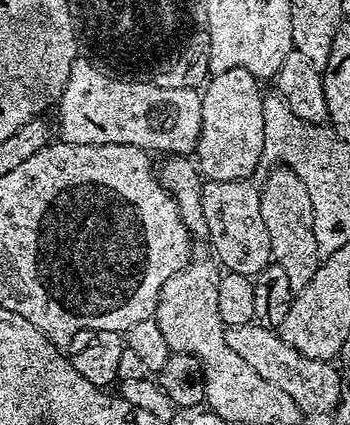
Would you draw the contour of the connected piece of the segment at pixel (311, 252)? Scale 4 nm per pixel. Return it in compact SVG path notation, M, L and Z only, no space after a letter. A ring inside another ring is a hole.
M274 168L266 178L266 183L261 183L259 200L260 216L264 216L264 224L268 228L268 236L272 240L272 262L273 265L284 268L288 275L288 281L292 284L295 292L300 291L316 276L316 268L320 261L320 251L316 242L316 235L313 232L313 208L311 197L308 196L308 189L296 172L287 168Z

